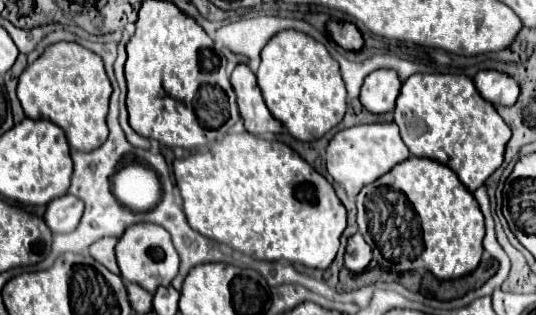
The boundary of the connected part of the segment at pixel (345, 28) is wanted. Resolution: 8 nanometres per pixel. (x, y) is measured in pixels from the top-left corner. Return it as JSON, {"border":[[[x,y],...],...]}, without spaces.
{"border":[[[331,21],[327,25],[327,33],[331,35],[331,39],[337,45],[341,45],[347,51],[361,51],[363,49],[361,31],[353,23],[337,23],[337,21]]]}

